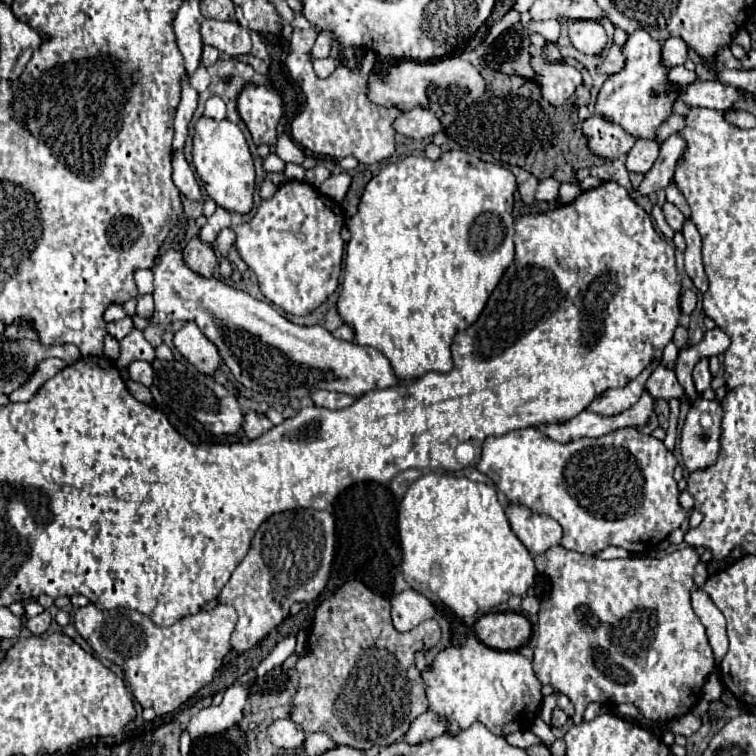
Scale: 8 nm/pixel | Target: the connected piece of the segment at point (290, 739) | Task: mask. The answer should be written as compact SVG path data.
M280 719L280 721L272 723L268 727L268 733L270 733L270 741L282 749L300 749L300 747L304 747L304 741L306 741L304 729L290 719L286 719L286 721Z

